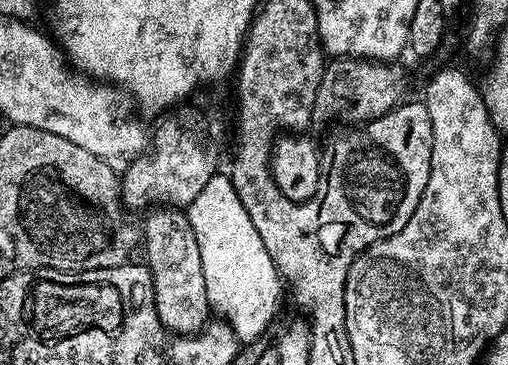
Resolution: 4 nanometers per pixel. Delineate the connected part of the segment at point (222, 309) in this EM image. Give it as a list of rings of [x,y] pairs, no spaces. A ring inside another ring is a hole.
[[[217,173],[206,181],[202,193],[194,197],[194,201],[188,204],[186,214],[190,225],[194,229],[194,237],[198,237],[198,253],[202,253],[202,273],[206,277],[206,293],[213,312],[216,311],[223,322],[232,327],[232,332],[241,344],[257,342],[260,334],[272,323],[276,315],[276,306],[280,303],[280,287],[282,280],[276,272],[274,261],[270,253],[266,253],[266,245],[254,229],[254,221],[250,221],[250,213],[246,213],[246,205],[242,205],[238,193],[234,189],[231,179],[227,174]]]

